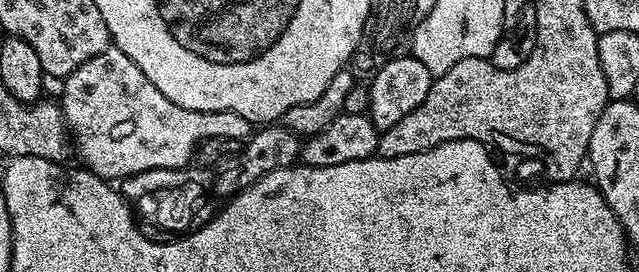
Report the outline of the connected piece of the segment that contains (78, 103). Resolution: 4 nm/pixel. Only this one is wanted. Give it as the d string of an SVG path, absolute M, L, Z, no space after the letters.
M113 44L106 47L100 56L92 56L76 72L72 72L61 83L62 98L60 105L66 118L66 128L72 139L73 149L82 157L81 165L99 174L107 180L121 180L136 172L144 172L152 168L172 168L180 170L189 167L195 157L198 145L209 138L236 138L245 140L252 133L252 123L236 112L221 110L220 112L200 112L180 108L180 104L172 104L140 68L120 48Z

